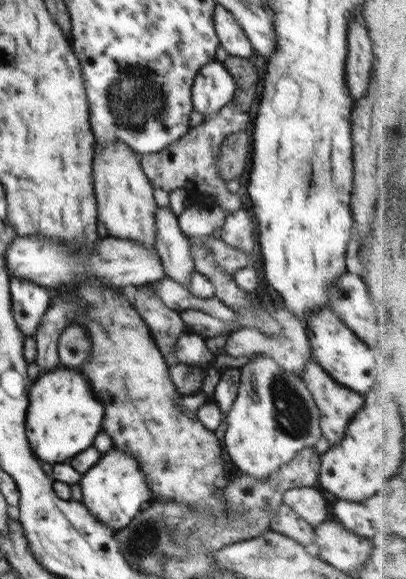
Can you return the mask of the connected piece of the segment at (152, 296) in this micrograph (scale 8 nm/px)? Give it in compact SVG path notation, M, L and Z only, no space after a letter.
M139 285L136 287L134 307L148 324L149 331L168 366L179 363L175 354L175 345L179 337L187 331L180 312L169 308L153 287Z

